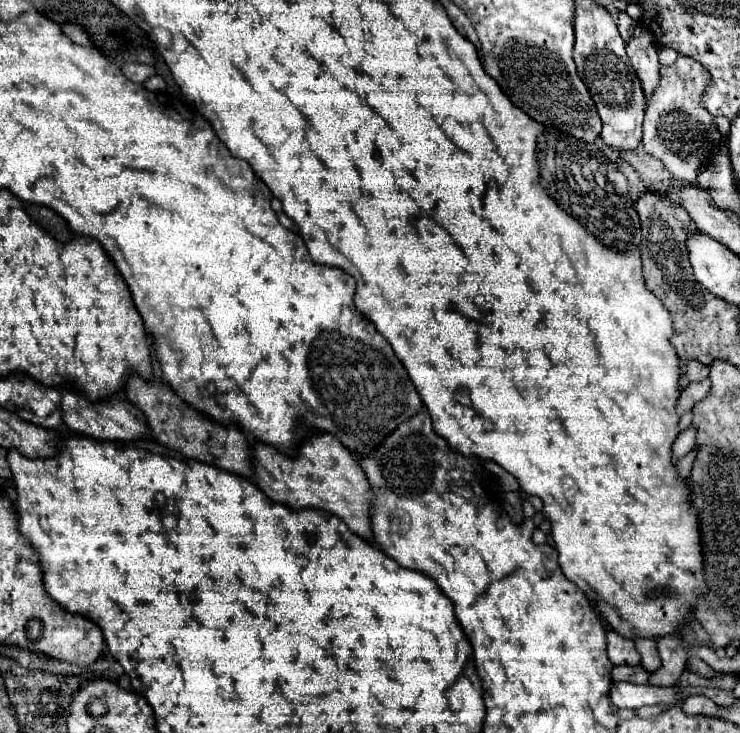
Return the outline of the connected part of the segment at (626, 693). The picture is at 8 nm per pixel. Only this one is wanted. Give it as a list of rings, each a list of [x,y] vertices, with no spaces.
[[[613,683],[611,701],[619,709],[639,709],[643,705],[677,705],[681,697],[675,693],[675,687]]]

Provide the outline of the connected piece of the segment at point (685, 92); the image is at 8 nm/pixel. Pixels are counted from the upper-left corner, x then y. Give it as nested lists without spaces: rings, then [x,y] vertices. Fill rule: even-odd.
[[[677,57],[671,67],[661,67],[661,81],[647,103],[643,121],[643,145],[649,155],[663,161],[663,165],[677,177],[697,183],[697,169],[705,163],[705,153],[719,143],[713,115],[705,113],[701,93],[709,85],[709,73],[691,57]]]

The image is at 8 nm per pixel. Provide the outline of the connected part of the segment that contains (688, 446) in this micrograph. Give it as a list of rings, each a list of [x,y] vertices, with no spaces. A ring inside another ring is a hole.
[[[689,425],[679,437],[677,437],[677,441],[675,441],[675,445],[673,445],[673,455],[675,455],[675,459],[681,459],[683,455],[687,455],[693,447],[695,447],[695,439],[697,437],[697,427],[693,427],[693,425]]]

